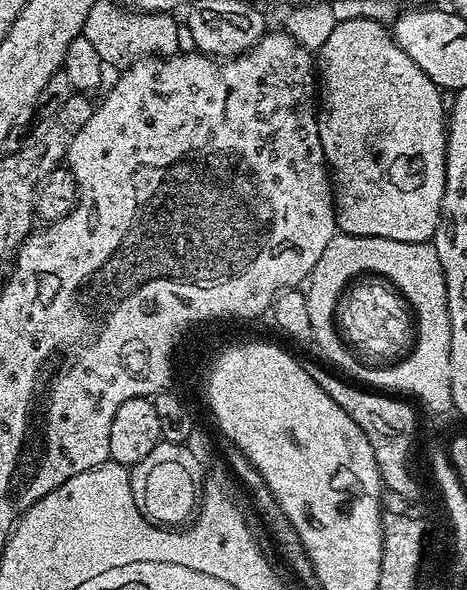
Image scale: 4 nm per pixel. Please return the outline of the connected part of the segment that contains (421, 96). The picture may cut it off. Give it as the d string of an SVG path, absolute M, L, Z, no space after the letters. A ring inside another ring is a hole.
M349 19L340 21L333 27L329 39L317 50L317 112L319 114L319 134L321 147L331 174L335 194L335 224L340 234L349 237L380 237L397 239L401 243L430 242L439 226L441 199L445 195L445 163L447 162L447 126L445 124L444 94L433 84L429 75L405 55L395 41L394 32L384 22L373 19Z

